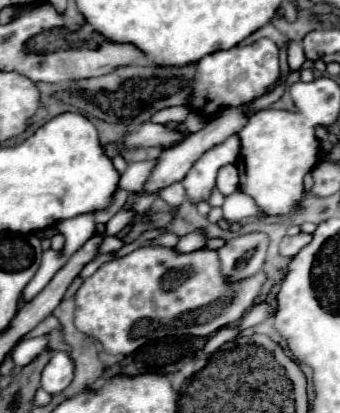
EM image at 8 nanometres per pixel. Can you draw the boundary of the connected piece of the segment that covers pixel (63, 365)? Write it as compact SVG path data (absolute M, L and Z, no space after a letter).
M54 351L52 359L46 363L42 371L42 389L50 395L60 393L72 381L74 363L66 351Z

